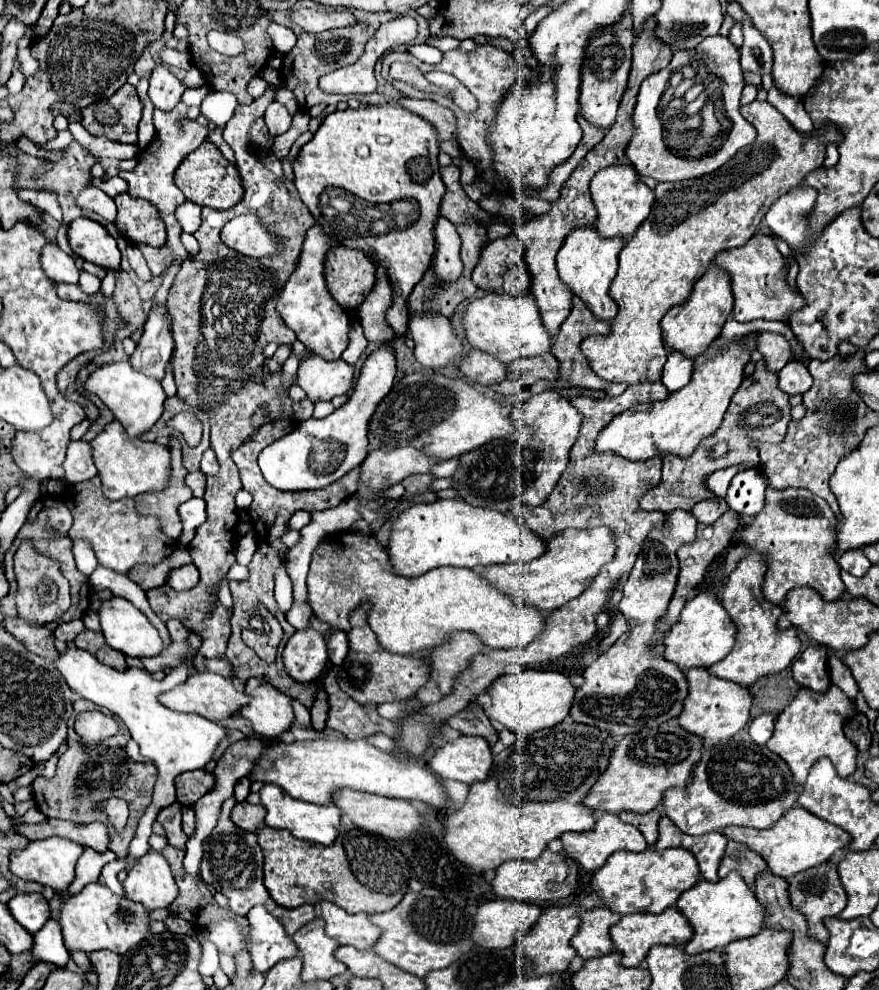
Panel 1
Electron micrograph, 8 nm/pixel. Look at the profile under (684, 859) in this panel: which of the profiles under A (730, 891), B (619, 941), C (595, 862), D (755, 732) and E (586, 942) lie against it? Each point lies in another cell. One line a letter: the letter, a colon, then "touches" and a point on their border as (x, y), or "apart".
A: touches (686, 890)
B: touches (648, 912)
C: touches (614, 852)
D: apart
E: touches (612, 910)

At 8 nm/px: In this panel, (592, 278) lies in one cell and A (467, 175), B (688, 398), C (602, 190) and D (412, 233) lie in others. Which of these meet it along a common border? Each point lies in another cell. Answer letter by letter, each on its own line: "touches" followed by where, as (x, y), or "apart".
A: apart
B: apart
C: touches (605, 237)
D: apart

